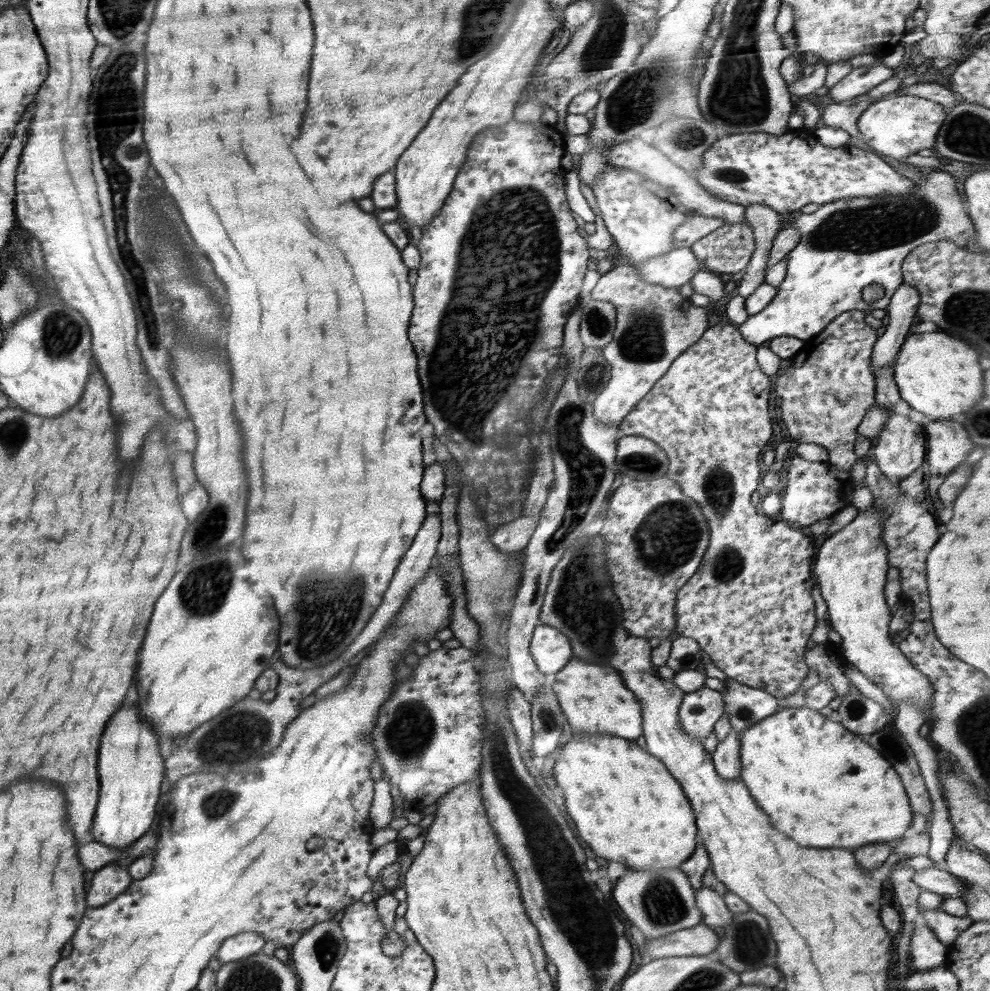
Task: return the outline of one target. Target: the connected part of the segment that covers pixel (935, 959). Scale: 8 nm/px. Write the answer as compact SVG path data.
M925 924L914 928L911 936L910 965L912 971L926 971L943 966L946 960L946 945Z

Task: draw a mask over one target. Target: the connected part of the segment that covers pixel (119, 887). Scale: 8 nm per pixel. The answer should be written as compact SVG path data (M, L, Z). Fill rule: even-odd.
M104 865L95 871L88 889L88 908L98 908L110 903L126 892L134 882L128 870L119 865Z

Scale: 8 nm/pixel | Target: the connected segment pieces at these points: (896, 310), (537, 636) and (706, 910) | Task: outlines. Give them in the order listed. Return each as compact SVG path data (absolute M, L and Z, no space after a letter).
M902 283L892 299L888 303L888 328L886 332L876 340L872 352L872 372L878 372L880 367L890 363L898 354L902 344L910 334L914 325L912 320L916 315L920 302L918 290L908 283Z
M544 623L538 624L534 630L530 641L530 654L538 670L551 677L574 658L568 638Z
M702 887L695 892L696 906L704 915L704 923L709 927L720 929L730 924L733 912L728 910L723 896L708 887Z

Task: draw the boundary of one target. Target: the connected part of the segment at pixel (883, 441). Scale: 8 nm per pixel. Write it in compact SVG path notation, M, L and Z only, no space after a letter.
M893 413L886 421L884 429L876 436L874 443L874 459L880 471L890 481L898 483L920 468L925 458L927 458L925 427L920 426L916 420L913 421L908 416Z

